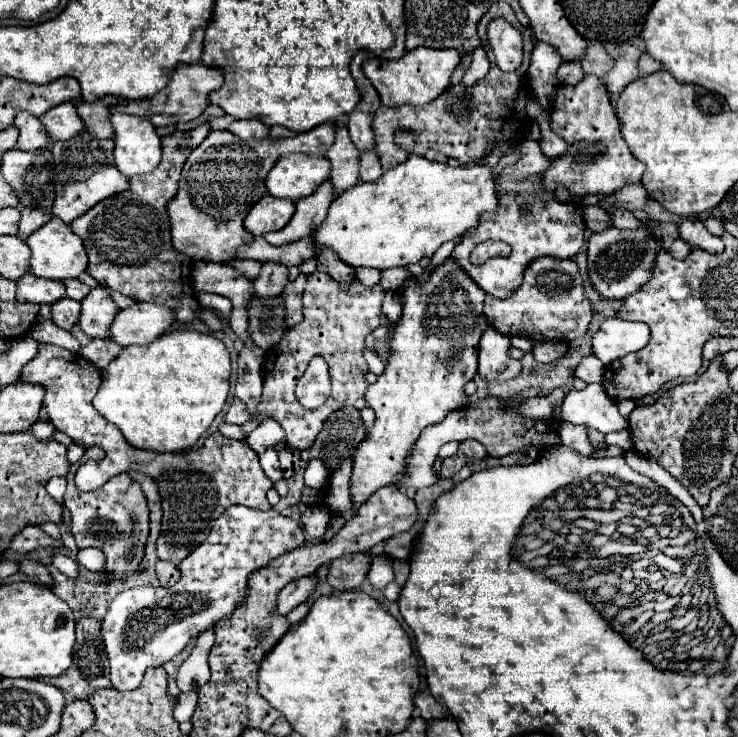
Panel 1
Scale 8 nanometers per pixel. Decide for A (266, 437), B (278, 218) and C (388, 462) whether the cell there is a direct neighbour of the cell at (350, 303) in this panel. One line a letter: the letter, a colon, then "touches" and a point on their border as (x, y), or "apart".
A: touches (278, 424)
B: apart
C: touches (364, 396)

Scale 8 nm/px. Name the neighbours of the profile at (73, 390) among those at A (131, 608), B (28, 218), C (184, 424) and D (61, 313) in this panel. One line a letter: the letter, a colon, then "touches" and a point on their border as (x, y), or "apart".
A: touches (216, 520)
B: apart
C: touches (120, 430)
D: apart

